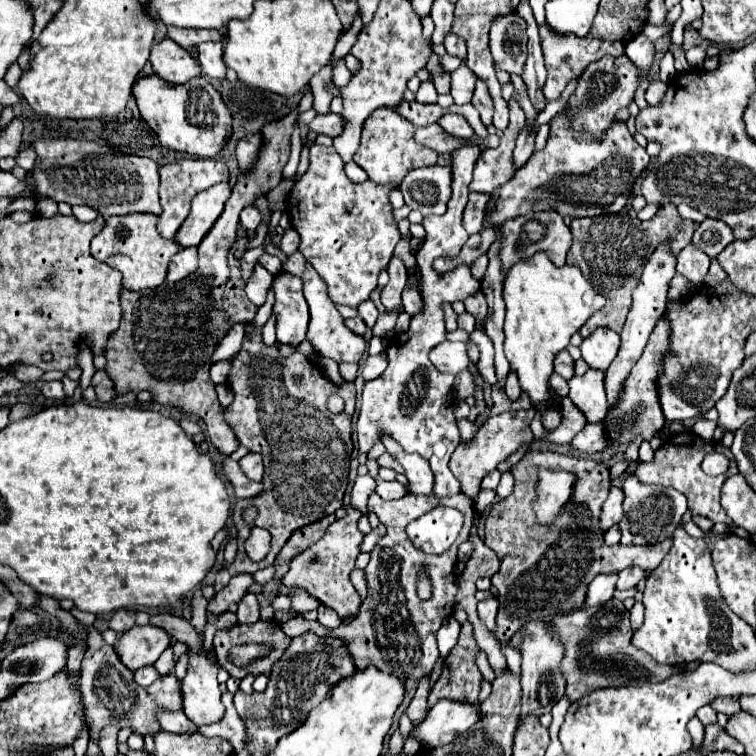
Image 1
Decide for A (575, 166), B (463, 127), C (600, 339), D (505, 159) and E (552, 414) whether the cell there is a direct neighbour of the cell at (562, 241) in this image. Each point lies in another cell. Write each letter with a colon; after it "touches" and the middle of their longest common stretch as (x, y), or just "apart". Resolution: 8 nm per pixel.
A: touches (535, 212)
B: apart
C: apart
D: apart
E: touches (531, 256)

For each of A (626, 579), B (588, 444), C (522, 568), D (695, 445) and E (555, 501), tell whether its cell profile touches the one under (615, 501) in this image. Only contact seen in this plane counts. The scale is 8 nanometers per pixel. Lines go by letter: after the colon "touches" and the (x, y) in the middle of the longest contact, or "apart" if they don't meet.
A: apart
B: apart
C: touches (601, 512)
D: apart
E: apart

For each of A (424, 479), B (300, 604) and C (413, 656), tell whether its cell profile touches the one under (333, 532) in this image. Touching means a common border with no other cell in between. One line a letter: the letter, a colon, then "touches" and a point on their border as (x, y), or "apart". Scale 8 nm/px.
A: apart
B: touches (308, 593)
C: touches (355, 614)

